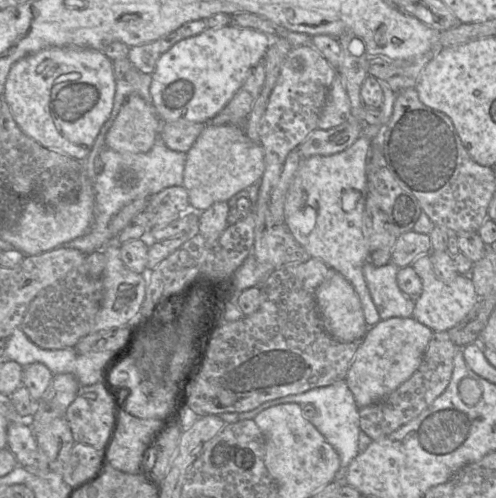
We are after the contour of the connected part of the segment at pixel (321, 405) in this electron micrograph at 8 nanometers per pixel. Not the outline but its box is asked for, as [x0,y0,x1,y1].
[238,380,361,481]

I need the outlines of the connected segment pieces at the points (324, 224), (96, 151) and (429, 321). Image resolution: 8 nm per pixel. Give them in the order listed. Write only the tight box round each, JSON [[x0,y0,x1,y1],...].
[[284,125,382,328],[58,72,186,254],[411,253,479,332]]

